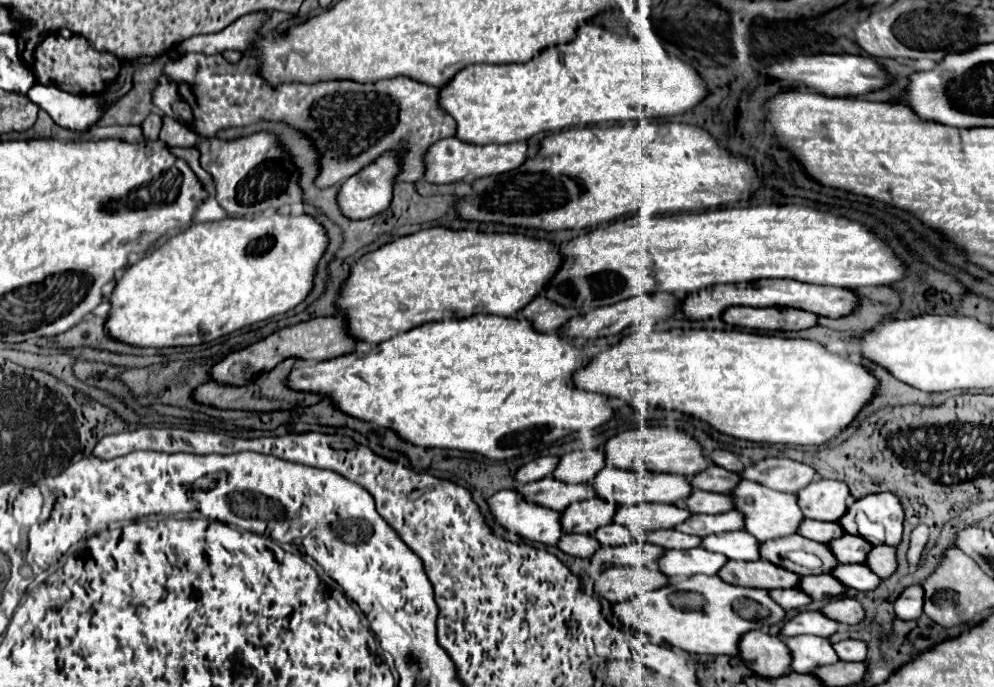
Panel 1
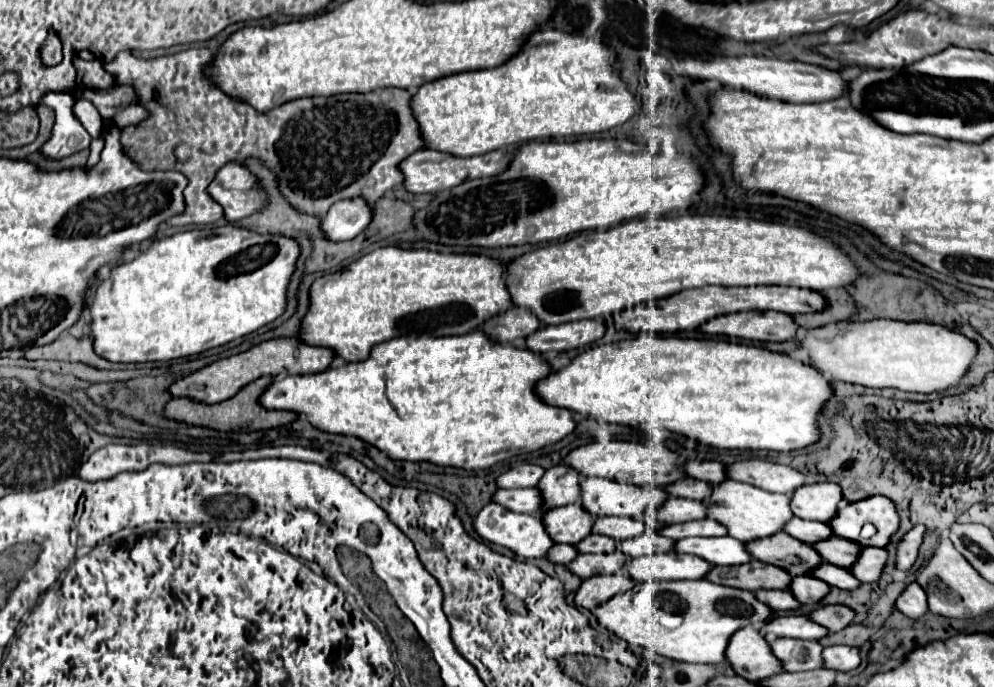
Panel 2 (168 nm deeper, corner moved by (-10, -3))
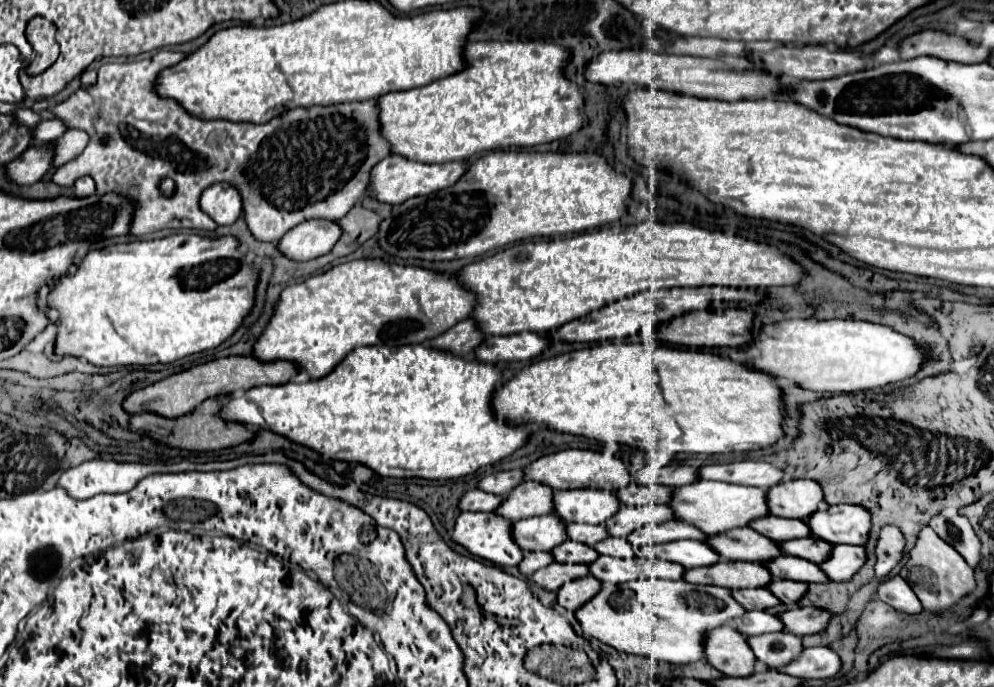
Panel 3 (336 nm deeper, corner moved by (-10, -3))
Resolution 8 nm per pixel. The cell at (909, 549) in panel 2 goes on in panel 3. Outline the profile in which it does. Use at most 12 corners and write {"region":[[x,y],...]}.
{"region":[[886,526],[876,546],[876,576],[884,578],[902,560],[906,538]]}

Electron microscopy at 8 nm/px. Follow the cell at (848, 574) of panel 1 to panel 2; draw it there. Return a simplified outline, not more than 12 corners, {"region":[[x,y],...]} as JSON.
{"region":[[834,564],[814,568],[810,576],[842,590],[854,590],[860,582]]}

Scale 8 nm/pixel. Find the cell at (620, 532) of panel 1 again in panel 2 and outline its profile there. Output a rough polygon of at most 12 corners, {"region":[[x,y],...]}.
{"region":[[590,534],[578,546],[578,554],[614,552],[616,540]]}

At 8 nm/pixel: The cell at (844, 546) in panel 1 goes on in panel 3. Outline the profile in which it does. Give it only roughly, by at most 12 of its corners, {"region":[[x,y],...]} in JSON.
{"region":[[818,538],[782,542],[782,552],[822,564],[832,556]]}

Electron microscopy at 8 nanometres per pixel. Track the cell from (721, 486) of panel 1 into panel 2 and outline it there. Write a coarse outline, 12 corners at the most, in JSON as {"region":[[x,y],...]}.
{"region":[[682,478],[664,490],[670,496],[704,500],[712,486]]}

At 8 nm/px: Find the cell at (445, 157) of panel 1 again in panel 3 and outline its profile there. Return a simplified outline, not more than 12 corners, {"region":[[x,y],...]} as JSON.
{"region":[[392,154],[374,166],[370,190],[402,204],[456,184],[470,162],[424,164]]}

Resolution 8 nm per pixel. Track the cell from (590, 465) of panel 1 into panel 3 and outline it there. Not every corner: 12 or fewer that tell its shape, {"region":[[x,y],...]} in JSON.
{"region":[[522,482],[496,514],[510,520],[554,512],[554,488]]}

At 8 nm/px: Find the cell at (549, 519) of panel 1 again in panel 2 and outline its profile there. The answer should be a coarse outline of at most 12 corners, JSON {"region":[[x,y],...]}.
{"region":[[486,504],[476,534],[516,556],[542,558],[552,540],[540,518]]}

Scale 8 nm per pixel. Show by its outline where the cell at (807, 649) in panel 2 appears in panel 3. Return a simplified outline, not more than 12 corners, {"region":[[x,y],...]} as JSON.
{"region":[[790,632],[750,636],[756,658],[782,668],[804,650]]}

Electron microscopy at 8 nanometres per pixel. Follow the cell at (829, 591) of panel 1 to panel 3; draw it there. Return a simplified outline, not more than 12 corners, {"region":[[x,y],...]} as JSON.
{"region":[[774,580],[768,588],[788,606],[808,592],[804,582]]}

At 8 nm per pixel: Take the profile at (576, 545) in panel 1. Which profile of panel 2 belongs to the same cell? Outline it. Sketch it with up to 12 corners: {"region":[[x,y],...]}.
{"region":[[554,544],[546,558],[552,564],[568,564],[578,556],[574,546]]}

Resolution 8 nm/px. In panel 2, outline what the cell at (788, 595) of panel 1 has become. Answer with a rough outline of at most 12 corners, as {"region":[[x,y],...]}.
{"region":[[758,590],[756,600],[772,610],[796,610],[800,602],[786,590]]}

